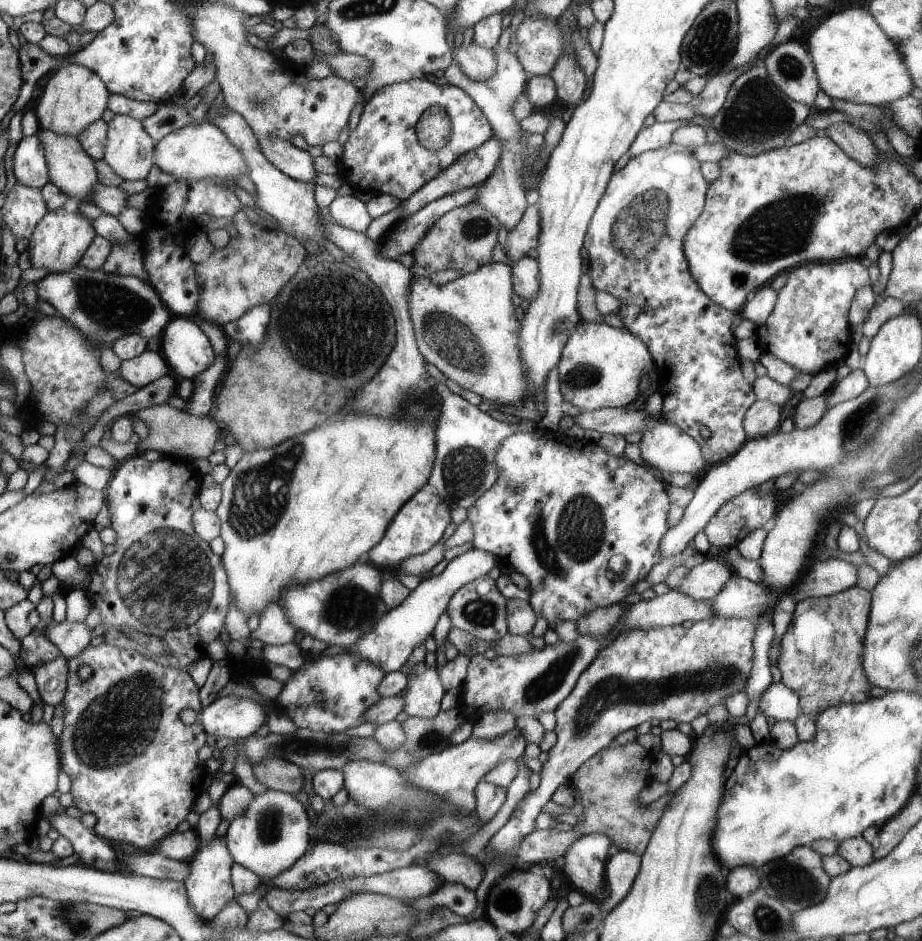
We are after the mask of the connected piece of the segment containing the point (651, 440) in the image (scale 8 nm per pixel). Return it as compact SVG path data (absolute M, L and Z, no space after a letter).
M658 422L654 428L644 432L639 445L643 460L662 473L688 474L689 472L700 472L704 468L704 464L706 464L704 462L705 455L702 454L701 443L674 423Z

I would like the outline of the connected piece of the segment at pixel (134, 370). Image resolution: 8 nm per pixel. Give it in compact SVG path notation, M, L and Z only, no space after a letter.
M150 349L133 359L123 361L121 370L124 378L139 389L164 375L171 374L169 363L160 351Z

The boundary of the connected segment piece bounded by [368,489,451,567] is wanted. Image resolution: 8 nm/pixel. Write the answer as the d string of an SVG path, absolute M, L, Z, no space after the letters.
M420 489L397 512L382 540L370 549L368 554L370 562L374 562L376 566L398 567L407 558L421 555L432 549L444 537L446 526L450 524L450 509L440 497Z

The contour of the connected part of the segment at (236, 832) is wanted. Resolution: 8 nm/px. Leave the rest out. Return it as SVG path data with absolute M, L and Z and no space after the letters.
M266 789L263 794L254 795L242 816L230 821L224 838L232 858L247 868L253 879L276 877L304 856L312 842L310 829L311 820L295 795Z

